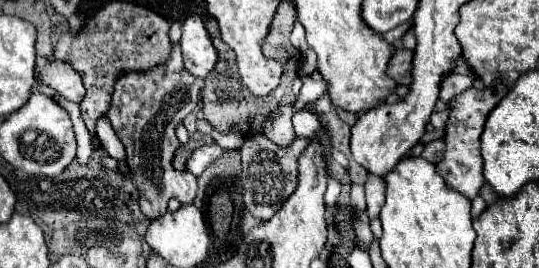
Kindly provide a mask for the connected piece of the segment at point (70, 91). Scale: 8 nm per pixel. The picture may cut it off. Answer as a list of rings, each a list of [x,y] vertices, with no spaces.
[[[44,60],[36,66],[36,78],[66,100],[80,104],[80,100],[84,98],[82,76],[72,68],[72,64],[64,60]]]

